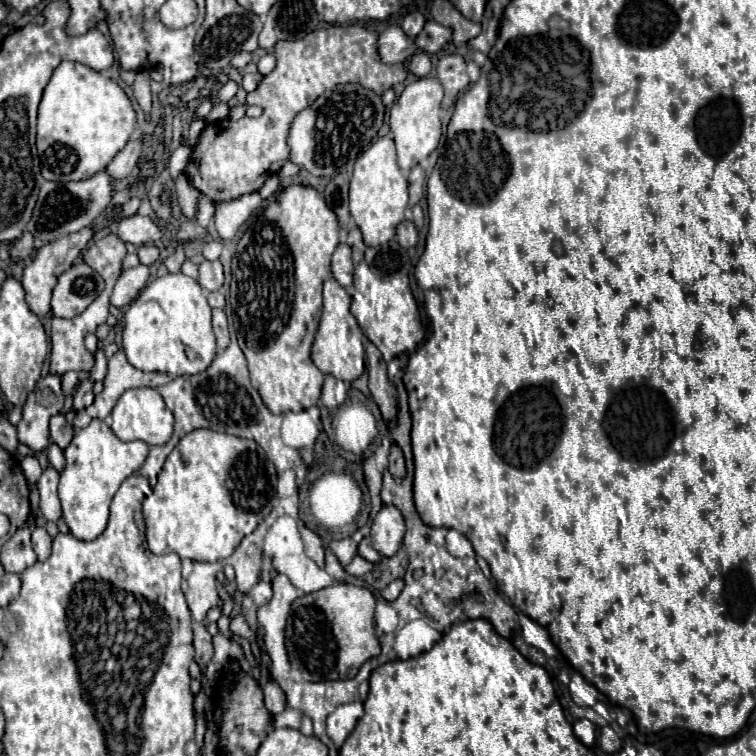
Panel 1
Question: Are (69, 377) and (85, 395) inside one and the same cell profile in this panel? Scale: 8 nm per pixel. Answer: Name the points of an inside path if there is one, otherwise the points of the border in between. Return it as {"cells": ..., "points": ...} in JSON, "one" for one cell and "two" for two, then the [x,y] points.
{"cells":"two","points":[[70,409],[72,405],[74,391],[75,389],[77,389],[78,384],[81,382],[81,379]]}

